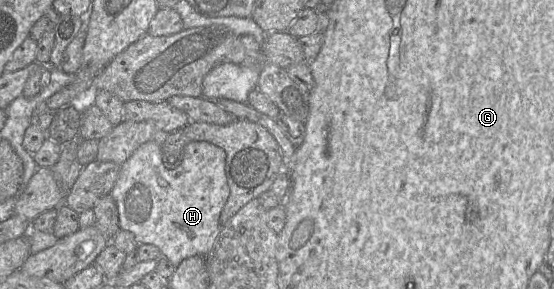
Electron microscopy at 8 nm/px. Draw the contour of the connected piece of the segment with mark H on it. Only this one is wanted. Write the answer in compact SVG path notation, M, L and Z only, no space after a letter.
M160 136L154 140L144 143L131 155L128 160L126 160L122 165L120 165L118 179L110 193L116 203L116 207L118 210L119 228L121 230L131 232L134 235L138 245L151 244L156 246L161 252L161 257L167 258L175 267L177 267L186 258L195 255L206 256L206 254L212 248L221 229L220 215L230 194L230 189L227 183L227 177L225 172L225 166L226 152L222 148L206 141L193 141L183 148L183 159L181 163L175 169L170 170L167 169L162 162Z

